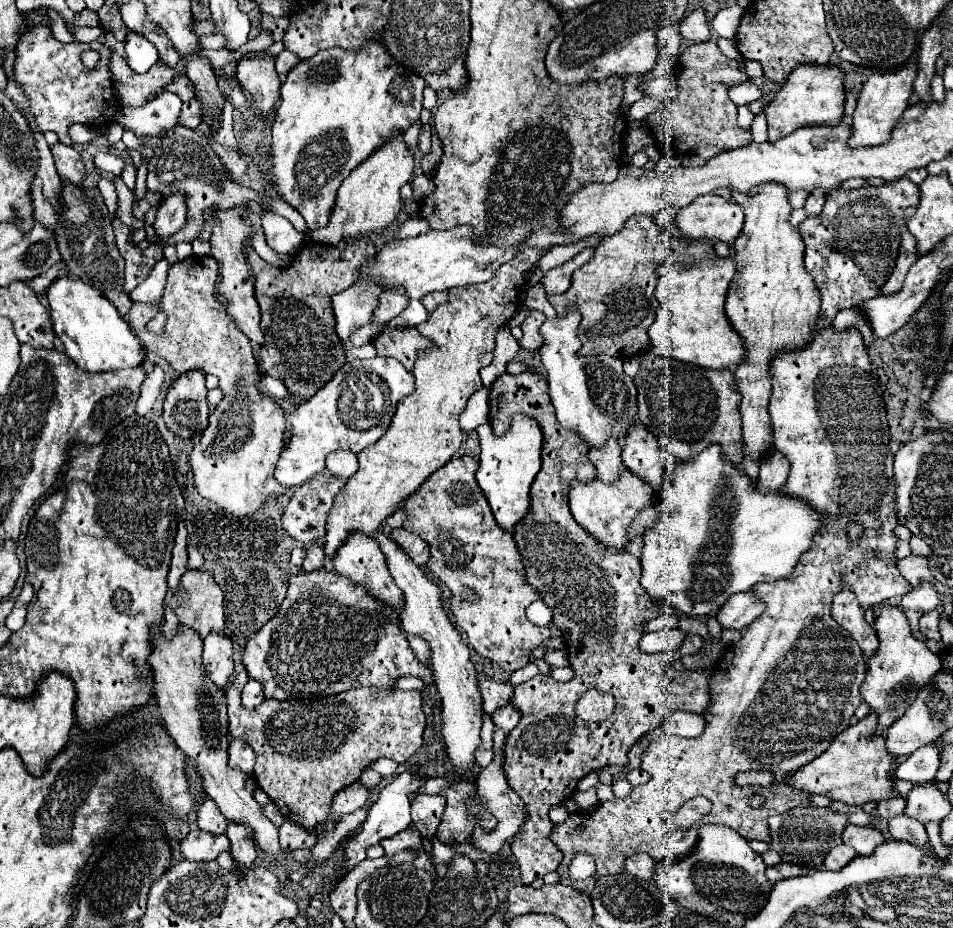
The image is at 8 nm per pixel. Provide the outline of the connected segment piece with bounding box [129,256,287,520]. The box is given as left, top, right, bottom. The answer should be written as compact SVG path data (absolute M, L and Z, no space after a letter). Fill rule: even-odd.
M189 256L179 260L167 272L167 286L161 294L161 302L133 302L129 324L143 346L167 360L173 370L187 372L191 368L201 368L219 378L223 400L209 416L209 426L191 450L191 468L195 474L195 486L203 498L229 512L235 520L247 520L247 516L253 516L267 498L279 498L285 492L285 488L273 478L279 452L287 440L285 414L271 396L257 390L257 382L263 374L257 368L251 340L235 328L235 322L223 312L223 306L213 300L215 282L217 260L213 256ZM159 312L165 312L167 316L163 334L147 330L149 320Z

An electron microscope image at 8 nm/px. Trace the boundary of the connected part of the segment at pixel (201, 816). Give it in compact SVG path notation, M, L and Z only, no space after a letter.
M205 800L197 812L197 824L201 830L205 832L215 832L215 834L223 834L227 830L227 820L221 814L221 810L217 808L217 804L213 800Z

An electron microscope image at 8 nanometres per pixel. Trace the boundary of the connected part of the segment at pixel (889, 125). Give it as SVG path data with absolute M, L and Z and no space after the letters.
M913 56L911 62L901 66L895 72L885 72L885 74L873 74L867 84L863 84L863 90L859 94L857 108L853 112L853 136L851 136L851 146L875 146L883 144L891 138L891 130L895 126L895 120L905 112L909 106L909 98L913 92L913 82L917 76L917 56Z

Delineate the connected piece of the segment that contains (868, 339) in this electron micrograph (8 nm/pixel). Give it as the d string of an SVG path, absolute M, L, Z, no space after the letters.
M843 308L843 310L835 316L833 326L835 326L837 330L845 330L845 328L849 328L849 326L855 326L855 328L861 332L861 336L863 336L865 346L871 346L871 342L875 340L873 330L871 330L871 324L869 324L869 320L865 318L865 314L863 314L859 308Z

